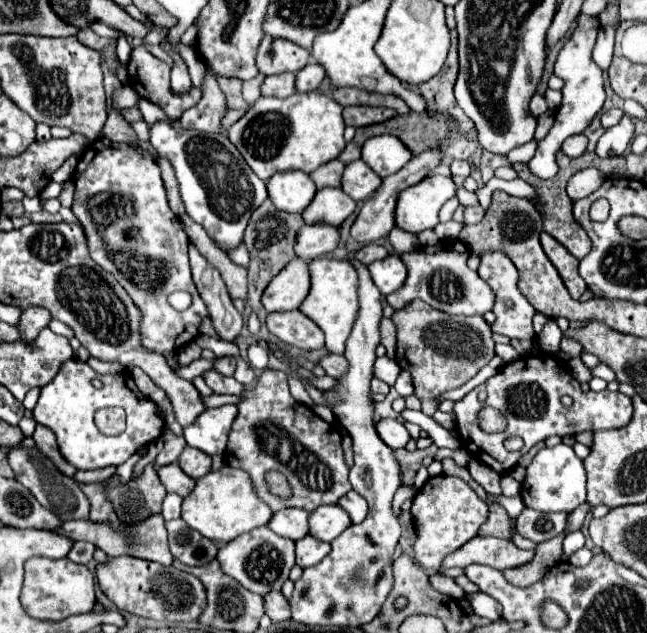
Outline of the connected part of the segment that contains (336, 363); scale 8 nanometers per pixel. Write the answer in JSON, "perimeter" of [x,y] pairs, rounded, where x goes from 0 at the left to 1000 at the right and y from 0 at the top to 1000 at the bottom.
{"perimeter":[[[505,559],[505,562],[496,566],[493,575],[496,575],[496,578],[502,581],[502,588],[505,588],[509,594],[515,594],[515,597],[533,594],[533,588],[539,585],[539,575],[536,575],[533,566],[524,562],[524,559]]]}

